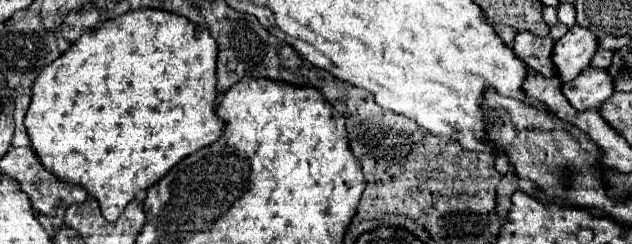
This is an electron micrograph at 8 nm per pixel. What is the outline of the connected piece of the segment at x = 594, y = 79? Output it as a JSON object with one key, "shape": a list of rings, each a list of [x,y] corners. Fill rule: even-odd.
{"shape":[[[587,67],[577,79],[565,83],[561,91],[577,111],[599,109],[613,95],[611,75],[605,69]]]}

